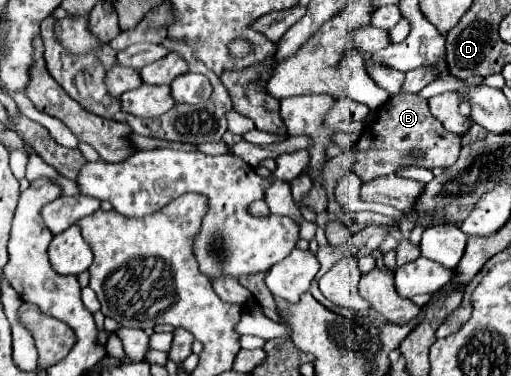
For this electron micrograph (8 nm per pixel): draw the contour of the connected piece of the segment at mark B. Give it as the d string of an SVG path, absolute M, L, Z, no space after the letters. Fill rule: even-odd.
M397 94L397 96L391 96L377 112L373 124L365 126L357 144L349 150L349 152L343 152L335 158L329 160L329 164L325 164L323 172L321 172L321 180L327 188L327 194L329 194L329 208L327 212L333 216L333 214L341 214L343 209L337 200L335 200L335 186L337 186L337 180L349 172L357 174L361 178L361 182L369 182L369 180L375 180L375 178L381 178L381 176L387 176L387 174L395 174L399 168L415 162L417 166L423 166L423 168L435 168L435 166L451 166L455 164L455 160L459 158L459 150L461 150L461 138L447 132L439 120L435 120L435 116L431 116L429 112L429 106L427 106L427 100L417 96L417 94ZM411 150L423 150L425 152L425 158L423 160L411 160L407 156L407 152Z

